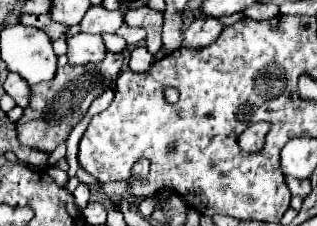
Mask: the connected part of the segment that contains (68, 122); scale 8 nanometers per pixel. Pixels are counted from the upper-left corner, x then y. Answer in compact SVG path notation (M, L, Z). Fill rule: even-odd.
M108 52L104 62L100 64L86 64L86 66L62 66L50 82L42 82L32 86L30 104L24 108L22 118L16 122L18 142L22 146L30 146L42 152L52 152L58 144L66 140L72 128L80 122L86 114L88 106L94 98L98 98L122 72L122 54Z

